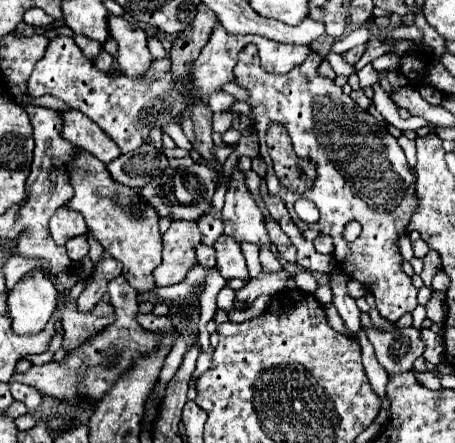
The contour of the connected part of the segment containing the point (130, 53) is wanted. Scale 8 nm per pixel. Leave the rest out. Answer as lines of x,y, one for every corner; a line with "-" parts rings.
112,16
108,24
110,24
112,38
118,42
120,72
128,74
132,78
144,76
154,60
148,50
146,32
132,26
130,22
126,22
124,18
118,18
118,16

